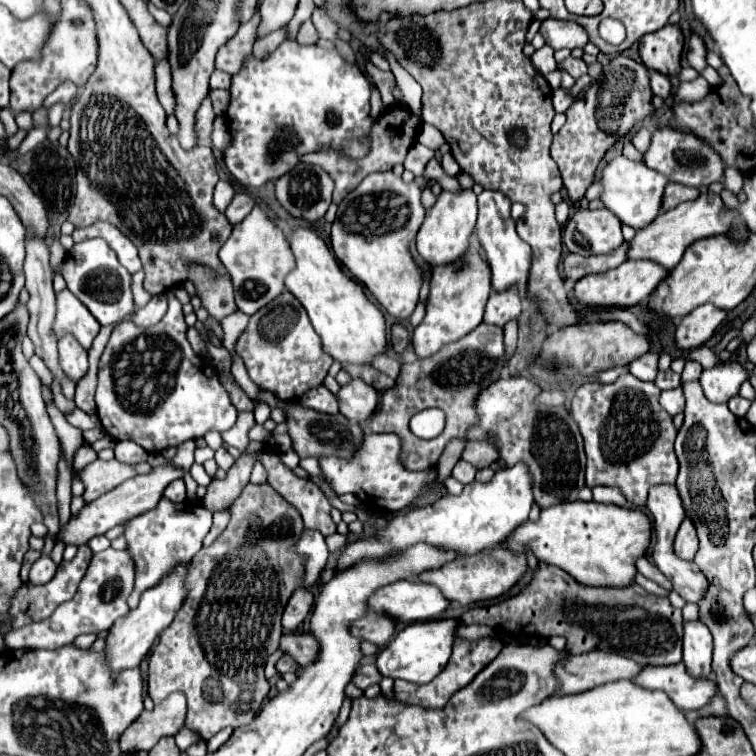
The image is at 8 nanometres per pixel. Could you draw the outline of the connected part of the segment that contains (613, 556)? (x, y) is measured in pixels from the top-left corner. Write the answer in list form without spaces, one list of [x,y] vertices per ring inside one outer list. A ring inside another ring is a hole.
[[[571,501],[543,509],[537,523],[527,521],[513,533],[505,541],[511,551],[525,553],[525,547],[531,547],[539,561],[567,571],[577,583],[589,587],[629,587],[637,575],[635,561],[645,555],[651,543],[651,521],[641,509]]]

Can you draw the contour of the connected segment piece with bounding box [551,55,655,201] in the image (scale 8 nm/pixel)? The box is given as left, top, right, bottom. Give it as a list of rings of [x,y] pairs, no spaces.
[[[617,55],[603,67],[601,77],[593,81],[589,89],[585,89],[583,95],[567,109],[567,121],[553,137],[551,157],[559,165],[563,185],[571,201],[581,201],[585,197],[587,187],[595,179],[599,161],[613,143],[625,137],[637,123],[655,115],[651,99],[653,91],[649,87],[649,69],[631,57]]]

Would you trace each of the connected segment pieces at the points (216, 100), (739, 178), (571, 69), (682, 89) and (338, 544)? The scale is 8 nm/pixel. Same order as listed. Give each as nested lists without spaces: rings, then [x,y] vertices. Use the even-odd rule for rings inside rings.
[[[209,91],[207,95],[213,103],[213,111],[217,117],[223,117],[227,113],[227,103],[229,103],[229,91]]]
[[[725,167],[725,181],[723,181],[723,189],[731,191],[733,195],[741,195],[741,193],[743,193],[743,175],[739,175],[737,169]]]
[[[571,55],[561,63],[561,69],[567,71],[569,75],[573,75],[575,79],[579,79],[581,75],[587,73],[587,65],[585,65],[585,61],[583,61],[583,59],[575,59],[575,57],[571,57]]]
[[[699,75],[695,81],[681,83],[679,89],[677,89],[677,93],[675,93],[675,97],[677,97],[677,99],[685,99],[685,101],[695,103],[695,101],[703,99],[709,91],[711,91],[711,85],[709,85],[709,83]]]
[[[335,533],[335,535],[325,537],[325,543],[327,543],[327,547],[329,547],[329,563],[327,563],[327,565],[333,567],[335,559],[337,559],[339,553],[341,553],[341,549],[347,545],[347,537],[341,535],[341,533]]]

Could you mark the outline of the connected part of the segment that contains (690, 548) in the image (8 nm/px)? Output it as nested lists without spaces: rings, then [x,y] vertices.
[[[685,519],[677,531],[677,537],[675,537],[675,545],[673,545],[673,551],[677,557],[685,559],[685,561],[691,561],[695,557],[695,551],[697,551],[697,533],[695,533],[695,527],[691,523],[691,519]]]

